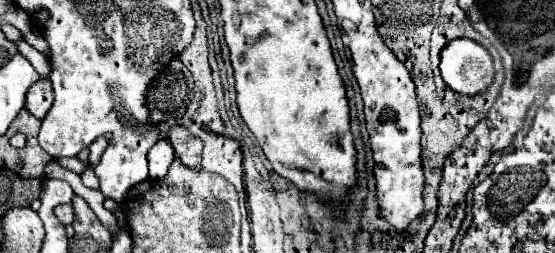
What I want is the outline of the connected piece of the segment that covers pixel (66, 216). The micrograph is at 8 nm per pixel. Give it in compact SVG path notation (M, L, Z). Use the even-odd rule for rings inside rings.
M67 203L67 205L57 205L55 207L55 215L57 219L63 223L63 225L71 225L73 223L73 205Z

